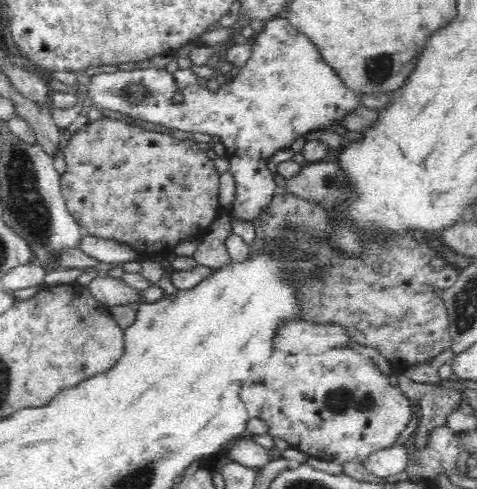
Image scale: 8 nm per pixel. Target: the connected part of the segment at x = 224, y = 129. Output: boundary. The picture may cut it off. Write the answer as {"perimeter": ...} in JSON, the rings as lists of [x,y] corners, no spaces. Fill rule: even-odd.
{"perimeter":[[[274,17],[266,32],[251,42],[253,51],[232,84],[210,92],[198,84],[181,88],[166,69],[146,68],[104,72],[91,77],[85,91],[96,108],[108,108],[134,119],[154,122],[184,132],[218,136],[225,146],[229,172],[235,180],[236,194],[232,213],[234,223],[252,223],[273,202],[276,195],[274,174],[268,170],[272,154],[286,150],[294,140],[308,132],[326,128],[348,118],[362,107],[361,96],[347,88],[334,69],[322,60],[311,40],[294,29],[288,20]],[[142,84],[149,94],[142,100],[126,99],[124,88]]]}

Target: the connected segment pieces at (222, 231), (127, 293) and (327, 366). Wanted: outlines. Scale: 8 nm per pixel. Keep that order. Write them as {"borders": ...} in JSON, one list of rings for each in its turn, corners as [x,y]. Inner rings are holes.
{"borders":[[[[221,218],[212,221],[206,235],[199,238],[197,249],[193,254],[198,264],[213,270],[230,264],[232,259],[224,242],[226,242],[226,236],[232,234],[233,229],[230,220]]],[[[98,276],[86,287],[96,302],[107,306],[142,302],[141,292],[128,286],[121,278]]],[[[350,347],[331,348],[316,354],[288,354],[274,350],[262,364],[254,365],[250,376],[239,388],[239,398],[251,418],[260,418],[268,425],[272,439],[284,440],[292,448],[322,461],[344,464],[364,463],[374,452],[396,445],[408,426],[415,407],[399,387],[393,387],[372,359]]]]}

